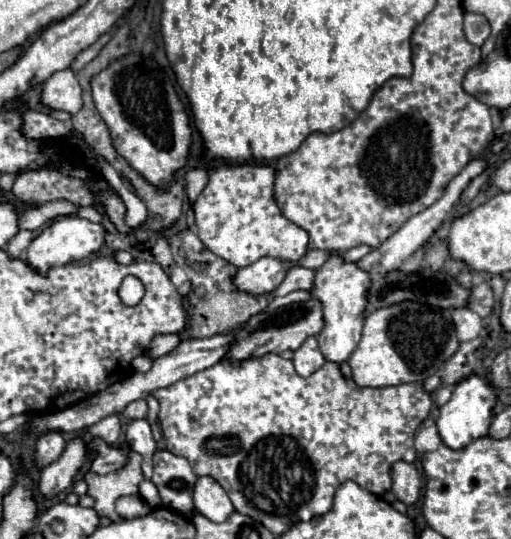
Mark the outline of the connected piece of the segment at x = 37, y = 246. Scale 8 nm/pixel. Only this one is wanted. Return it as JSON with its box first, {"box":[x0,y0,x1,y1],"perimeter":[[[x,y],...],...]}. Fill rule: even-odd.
{"box":[26,217,106,273],"perimeter":[[[66,217],[62,221],[56,221],[56,223],[50,223],[48,227],[44,227],[44,231],[30,243],[26,261],[40,273],[46,273],[48,267],[82,261],[82,259],[98,253],[100,247],[104,245],[104,237],[106,237],[106,229],[102,223],[92,223],[92,221],[80,219],[80,217]]]}

